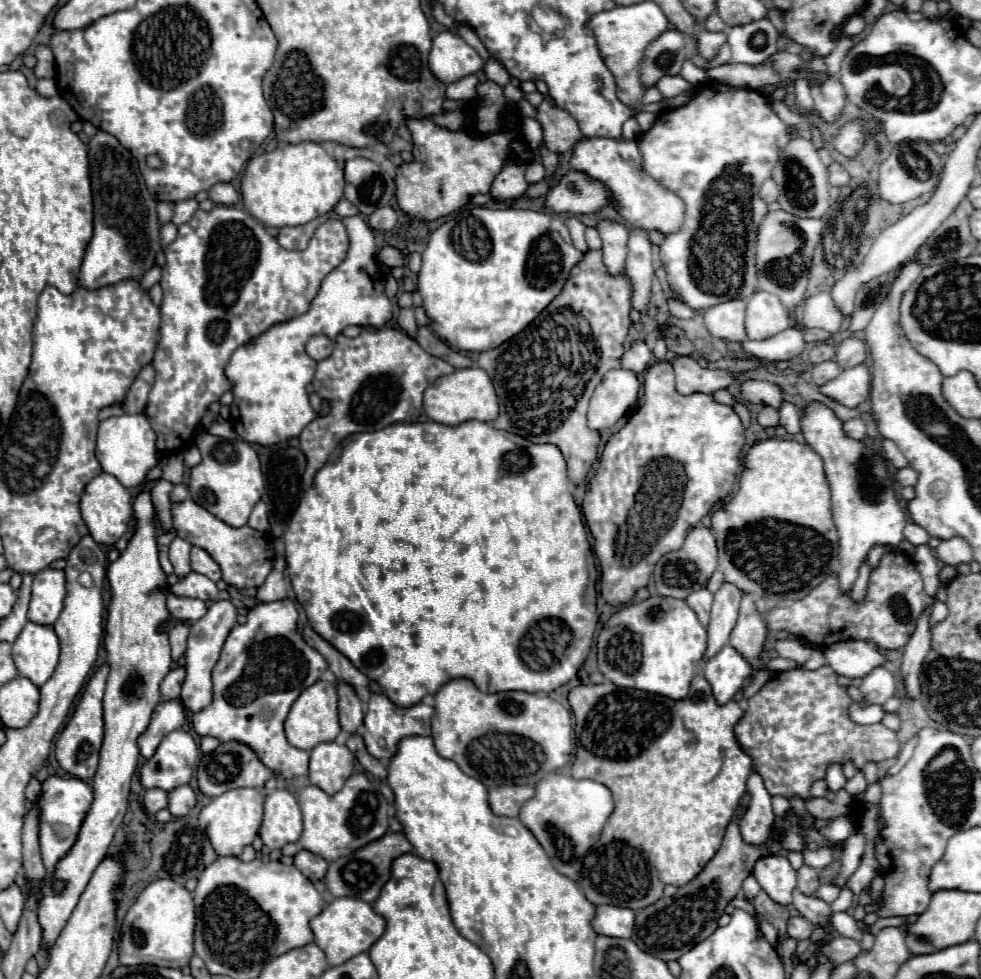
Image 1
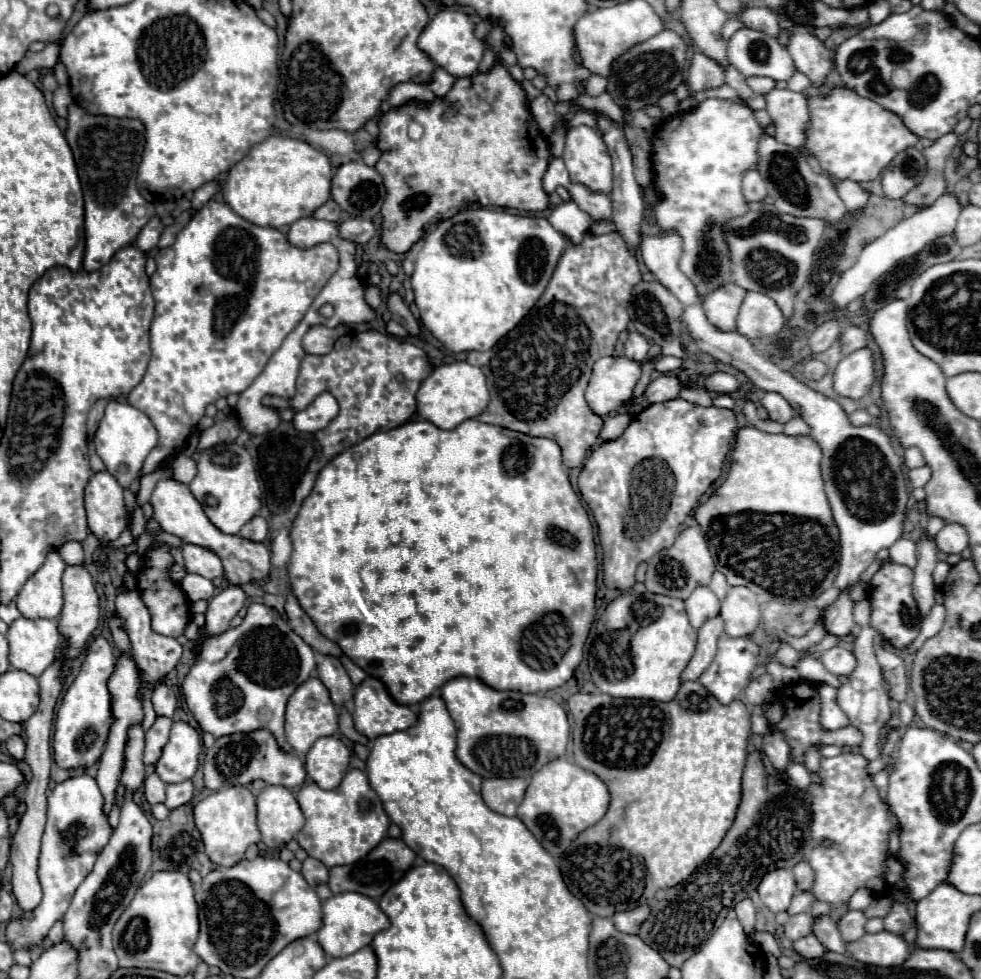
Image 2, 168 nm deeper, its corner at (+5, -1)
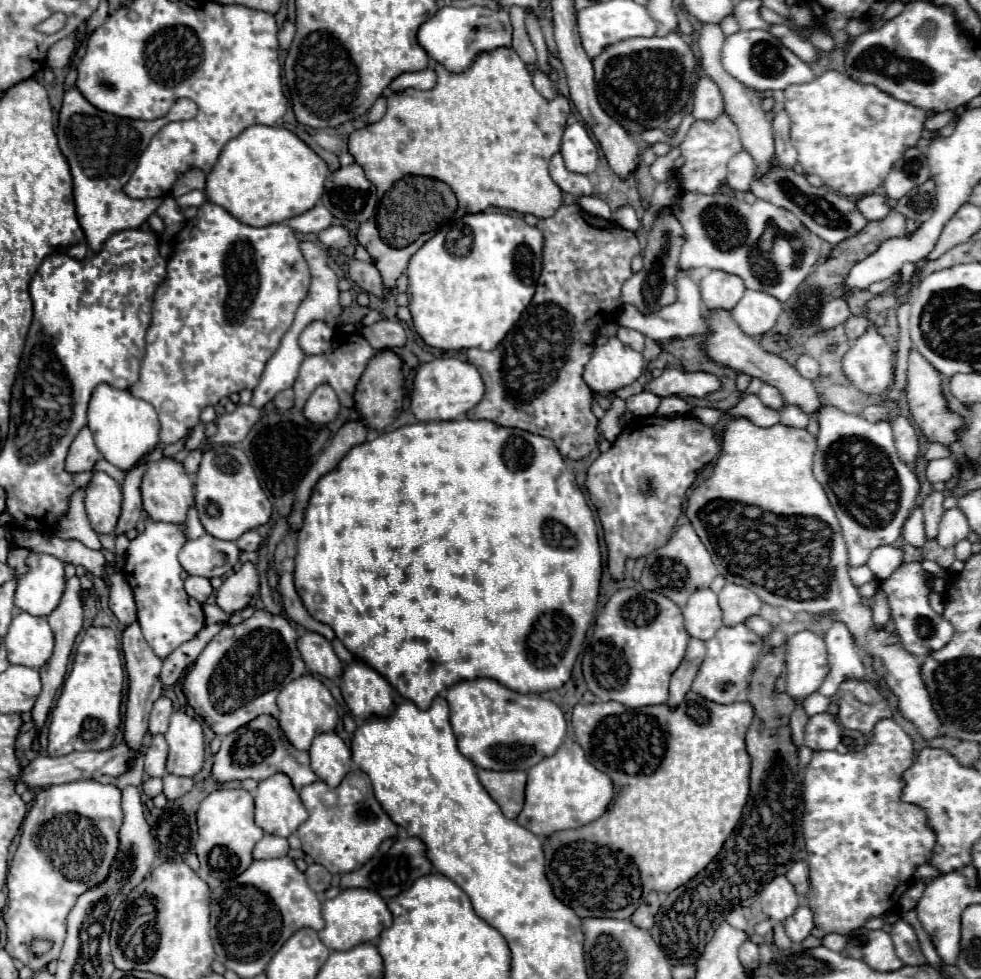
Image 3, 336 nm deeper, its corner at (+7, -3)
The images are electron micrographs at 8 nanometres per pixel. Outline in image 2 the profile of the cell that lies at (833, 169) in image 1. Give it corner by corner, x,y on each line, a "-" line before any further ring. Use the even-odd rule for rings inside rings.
837,182
837,194
845,202
849,212
863,210
869,202
869,190
857,182

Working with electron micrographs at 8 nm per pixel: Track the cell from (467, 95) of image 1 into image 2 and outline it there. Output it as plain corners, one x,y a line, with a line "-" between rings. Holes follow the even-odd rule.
437,68
433,74
431,74
431,80
423,82
425,88
429,88
435,96
443,96
447,94
447,90
453,86
455,78
451,74
447,74
443,68

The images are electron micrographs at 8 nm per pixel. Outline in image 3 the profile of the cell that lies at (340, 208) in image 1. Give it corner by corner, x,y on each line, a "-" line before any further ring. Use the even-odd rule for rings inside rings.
317,204
309,212
289,220
289,226
303,234
319,234
321,230
329,228
331,224
333,224
333,214
323,204

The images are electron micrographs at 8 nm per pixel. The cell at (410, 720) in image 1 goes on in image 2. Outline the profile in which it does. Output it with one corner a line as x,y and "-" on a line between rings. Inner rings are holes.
367,676
353,692
353,720
355,728
369,740
407,730
417,722
417,712
409,706
397,704
379,678

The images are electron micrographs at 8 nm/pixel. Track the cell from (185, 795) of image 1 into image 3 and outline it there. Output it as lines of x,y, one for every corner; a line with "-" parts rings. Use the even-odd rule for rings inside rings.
167,774
163,778
163,782
165,782
163,794
165,794
167,800
177,800
177,796
183,796
185,792
189,792
189,788
193,788
193,780
191,778
181,778
181,776

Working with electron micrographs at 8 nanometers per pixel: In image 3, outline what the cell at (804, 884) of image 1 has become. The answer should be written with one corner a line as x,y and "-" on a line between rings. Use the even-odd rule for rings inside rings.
807,862
793,864
793,868
785,876
797,888
797,894
805,896
809,892
809,866
807,866

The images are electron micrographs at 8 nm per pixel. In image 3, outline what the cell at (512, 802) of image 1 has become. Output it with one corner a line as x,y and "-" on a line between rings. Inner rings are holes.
479,770
479,782
489,792
489,796
499,804
501,812
507,818
517,818
517,814
523,810
525,800
525,772

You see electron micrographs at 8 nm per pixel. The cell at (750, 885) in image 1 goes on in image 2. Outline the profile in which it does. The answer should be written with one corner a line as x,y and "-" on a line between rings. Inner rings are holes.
741,900
737,906
735,906
735,912
737,912
737,918
747,934
749,940
753,940
753,934
755,934
755,906
751,900

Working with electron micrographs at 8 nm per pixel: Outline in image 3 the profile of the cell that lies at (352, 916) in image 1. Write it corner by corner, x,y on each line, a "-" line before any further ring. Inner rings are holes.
363,888
341,890
335,898
323,902
323,920
325,928
319,932
321,942
331,950
349,950
363,942
373,942
377,936
391,926
391,912
377,892

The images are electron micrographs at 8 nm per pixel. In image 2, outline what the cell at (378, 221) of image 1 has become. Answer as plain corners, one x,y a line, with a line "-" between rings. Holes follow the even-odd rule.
349,218
339,224
339,236
343,240
355,242
355,244
367,244
369,238
375,234
375,228
369,220
359,220
359,218

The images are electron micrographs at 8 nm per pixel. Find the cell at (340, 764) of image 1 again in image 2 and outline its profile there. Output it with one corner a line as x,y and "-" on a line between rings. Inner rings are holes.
335,736
319,738
307,752
305,766
315,784
319,784
323,790
335,790
349,770
349,750

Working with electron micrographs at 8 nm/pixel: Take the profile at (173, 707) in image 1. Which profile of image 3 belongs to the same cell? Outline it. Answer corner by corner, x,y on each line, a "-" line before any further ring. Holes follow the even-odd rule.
163,734
153,736
151,746
145,752
145,772
147,776
165,776
165,760
167,760
167,742

